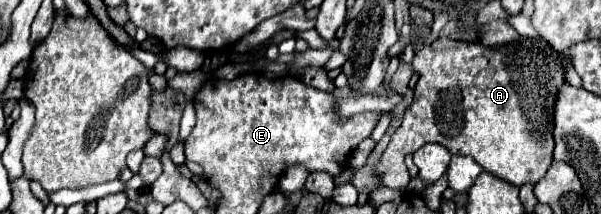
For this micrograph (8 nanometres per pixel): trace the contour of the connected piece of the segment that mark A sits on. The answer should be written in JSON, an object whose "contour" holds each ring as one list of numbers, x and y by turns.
{"contour":[[448,37,436,39,430,45,420,43,412,61,414,71,420,75,414,87,414,103,406,109,402,125,392,135,388,149,378,163,376,171,380,175,380,183,396,191,406,191,412,177,404,165,404,155,414,153,426,143,440,143,452,155,470,155,478,165,484,167,484,171,494,173,512,185,540,181,552,165,554,101,560,87,566,85,564,71,568,63,572,63,568,53,554,53,550,43,530,37,522,37,514,43,498,47,486,47,480,41,456,41]]}

